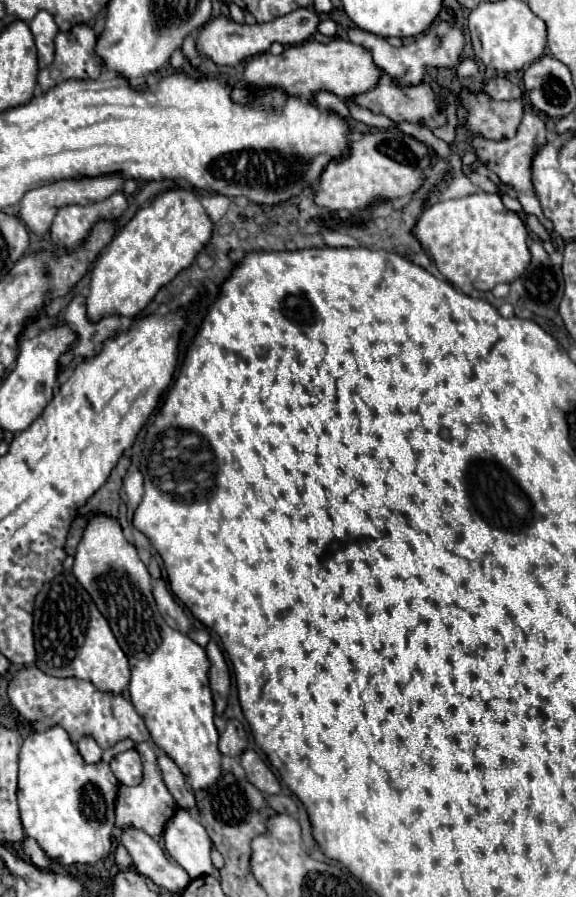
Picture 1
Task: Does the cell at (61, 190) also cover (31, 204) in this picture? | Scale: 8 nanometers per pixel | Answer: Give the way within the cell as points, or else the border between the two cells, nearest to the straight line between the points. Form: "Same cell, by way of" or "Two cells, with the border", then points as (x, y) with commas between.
Same cell, by way of (44, 192)

